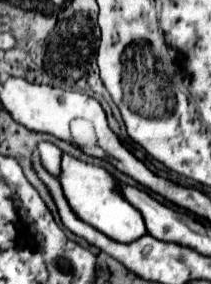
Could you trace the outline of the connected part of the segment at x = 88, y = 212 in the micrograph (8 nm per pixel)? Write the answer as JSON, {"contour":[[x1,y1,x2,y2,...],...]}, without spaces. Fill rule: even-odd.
{"contour":[[63,153,59,183,63,187,63,193,65,193,71,209,77,213,77,217,83,219,85,223,89,223,91,227,99,229,103,235,109,235,109,239,119,241,119,243,131,243,147,233,141,213,127,199,123,199,119,181,103,167,83,163,83,161]]}

